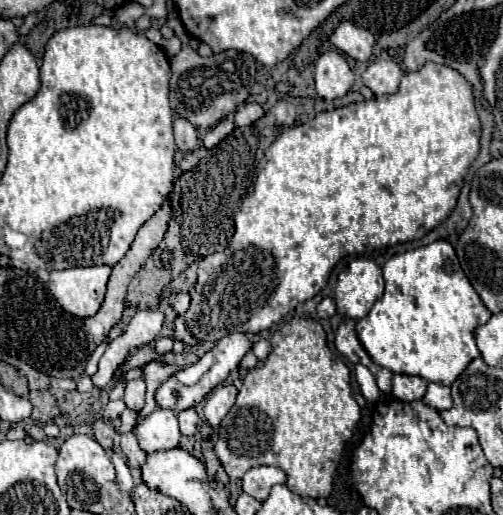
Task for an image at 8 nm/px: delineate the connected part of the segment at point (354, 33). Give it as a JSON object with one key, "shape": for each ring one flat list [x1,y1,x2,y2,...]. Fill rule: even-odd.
{"shape":[[342,22,342,24,334,30,330,42,332,42,338,50,342,50,344,54,352,56,354,60,364,62,364,60,370,60,376,38,374,38,372,32,368,32,368,30,364,30,364,28,358,28,358,26,354,26,352,22]]}

